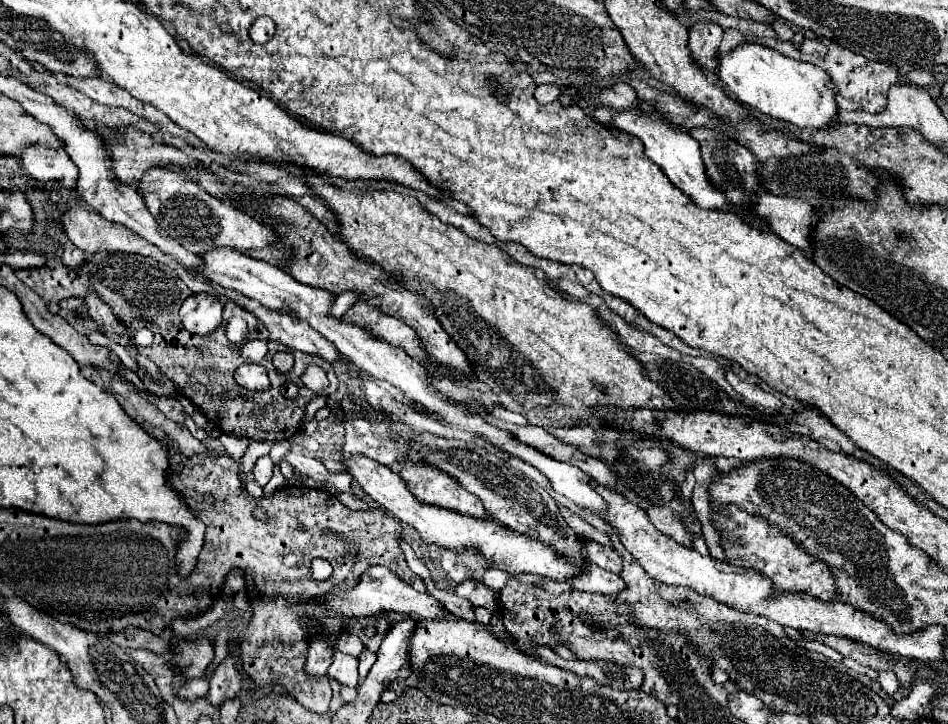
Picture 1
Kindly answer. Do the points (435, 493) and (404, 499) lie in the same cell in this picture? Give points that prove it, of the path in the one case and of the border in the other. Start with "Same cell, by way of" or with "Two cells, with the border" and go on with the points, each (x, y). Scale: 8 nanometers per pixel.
Two cells, with the border (402, 480), (410, 489), (410, 492), (413, 492), (414, 496), (418, 497), (418, 500), (434, 504), (434, 506), (449, 508)

